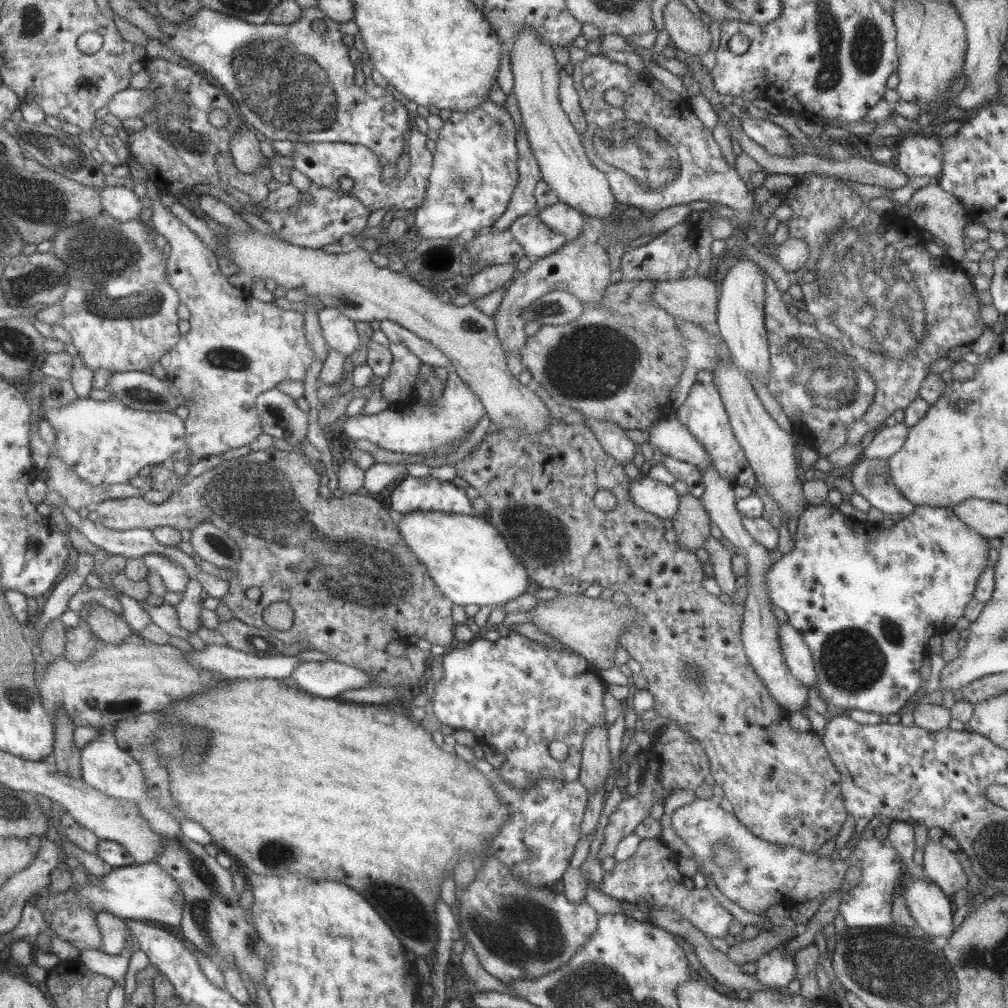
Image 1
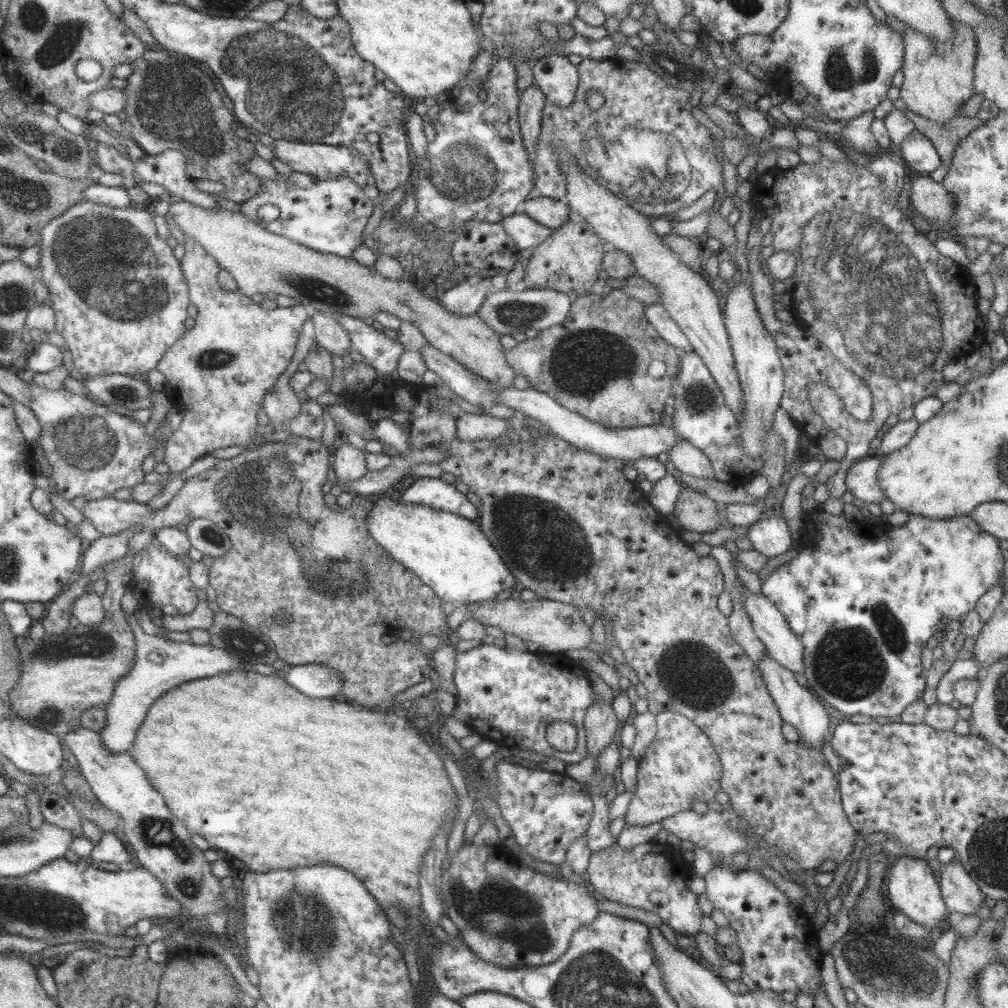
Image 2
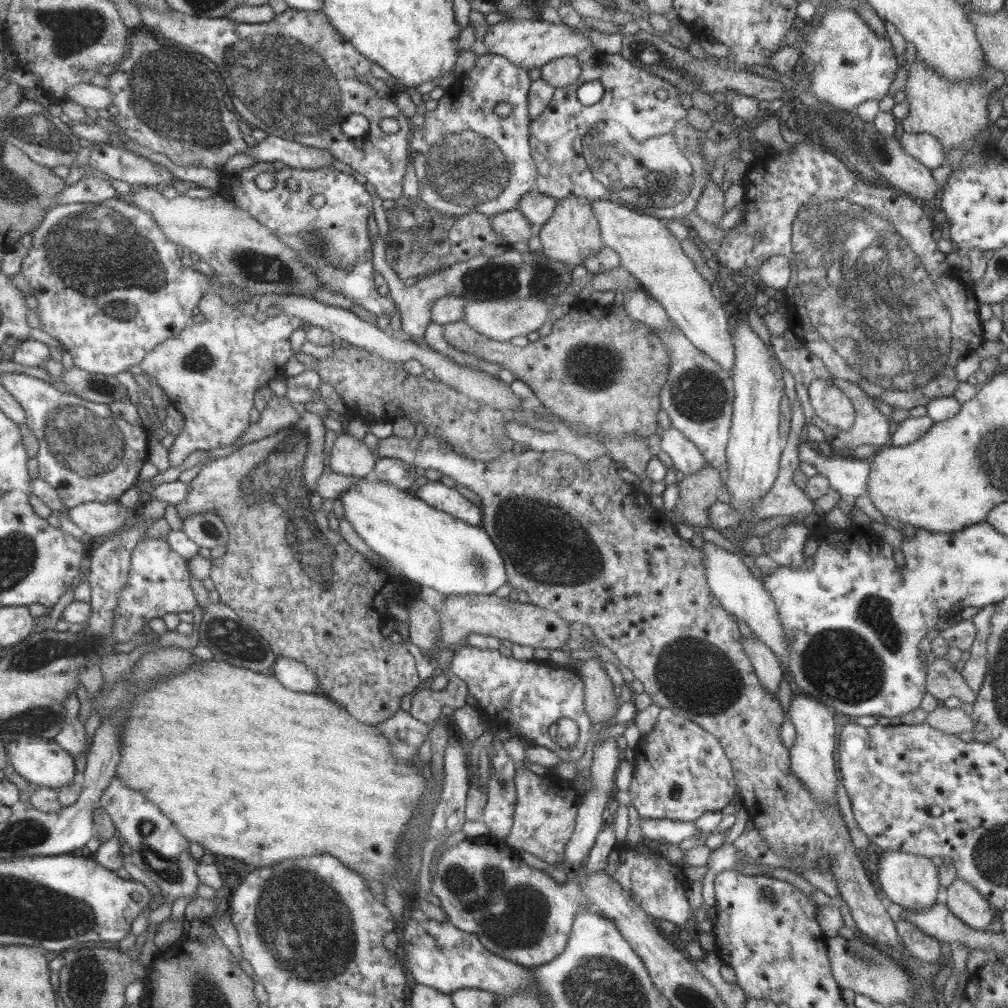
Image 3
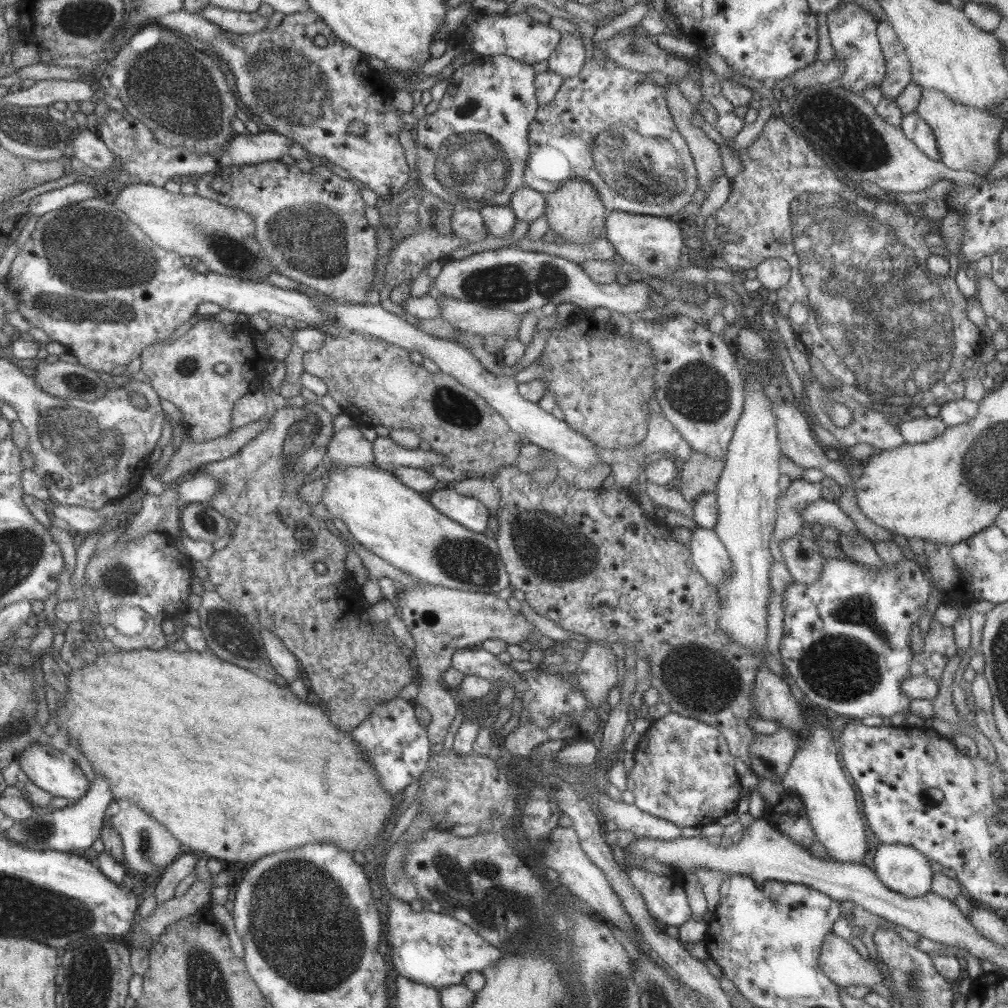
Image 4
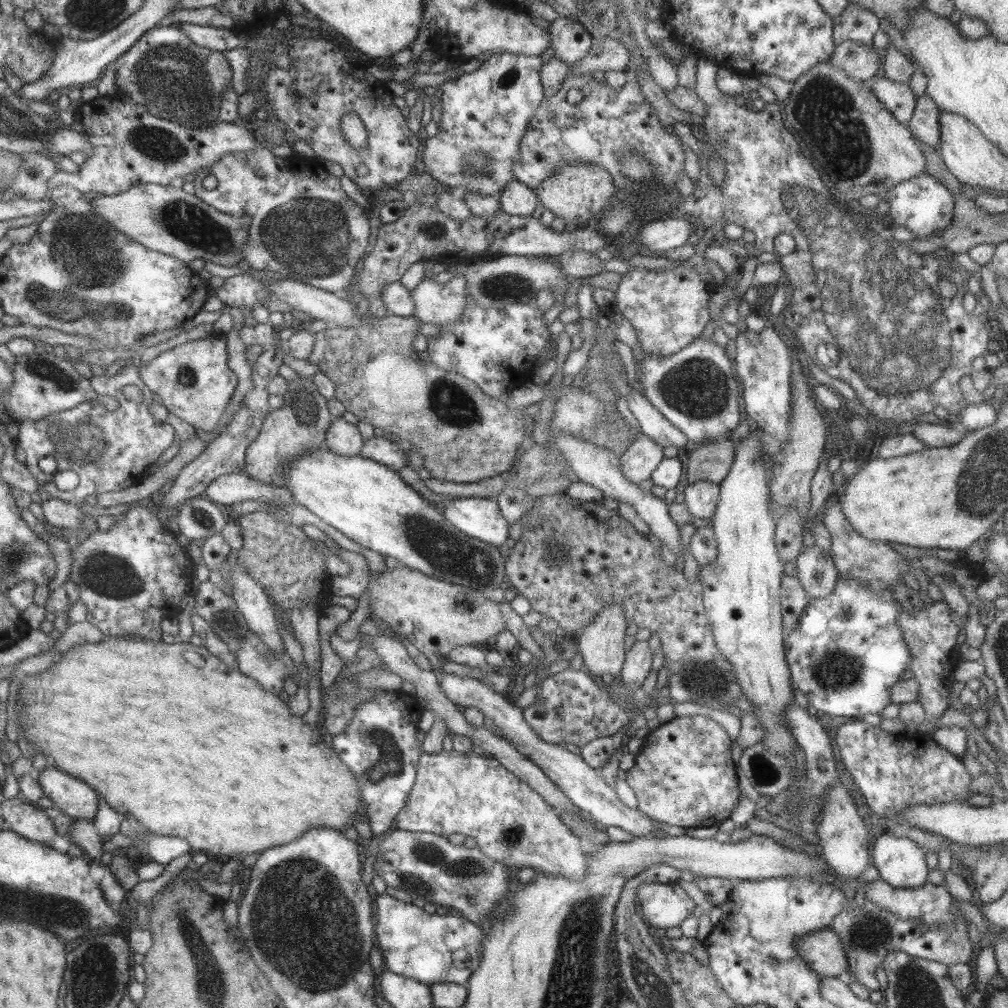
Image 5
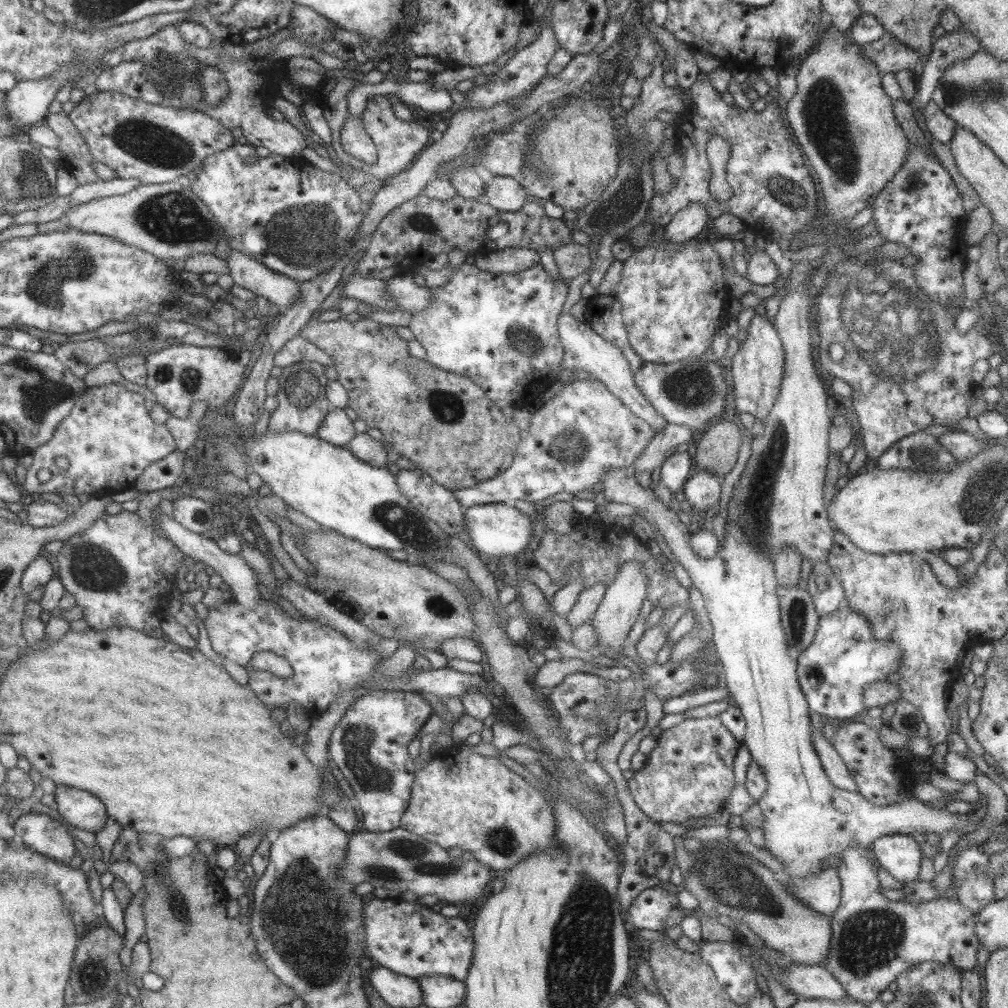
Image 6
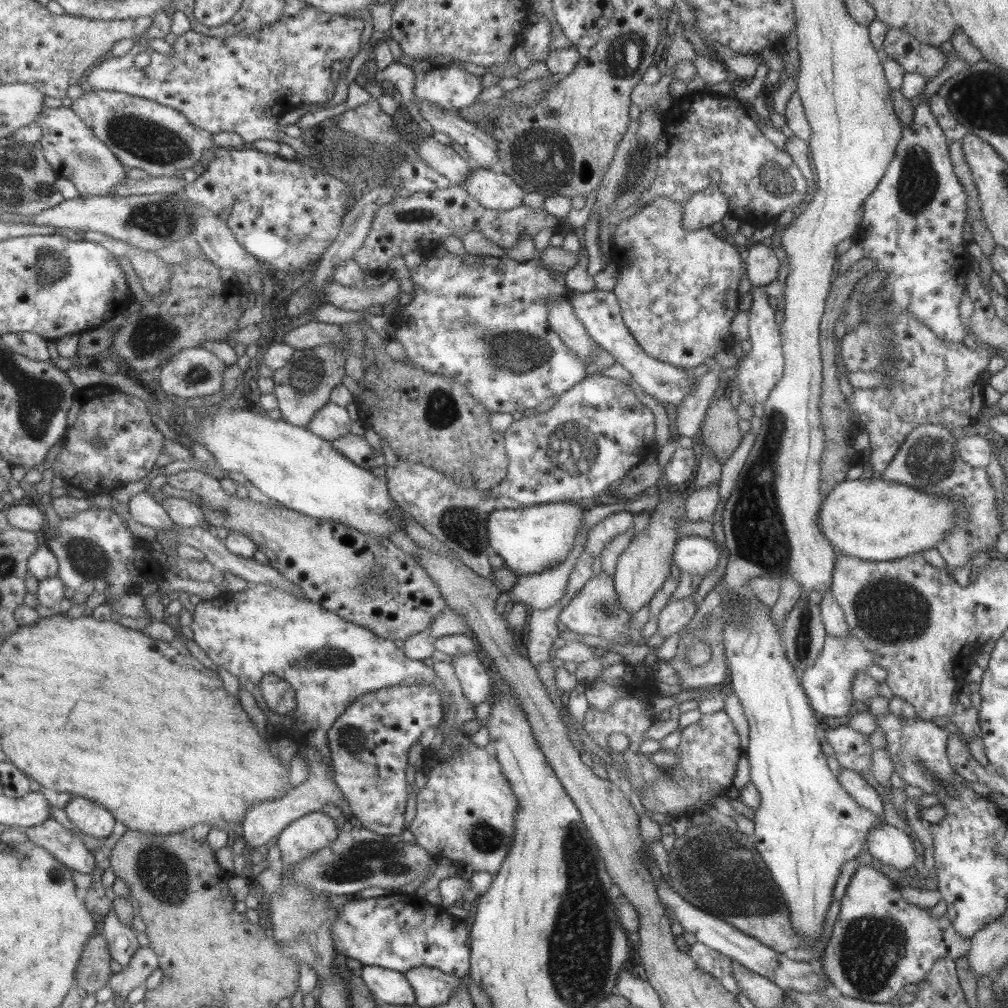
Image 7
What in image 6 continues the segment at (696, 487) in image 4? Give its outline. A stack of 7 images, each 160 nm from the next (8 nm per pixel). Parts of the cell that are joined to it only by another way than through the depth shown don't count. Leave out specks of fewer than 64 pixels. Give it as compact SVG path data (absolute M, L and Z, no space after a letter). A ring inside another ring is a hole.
M729 418L711 423L697 442L695 470L724 477L735 464L741 437L739 427Z

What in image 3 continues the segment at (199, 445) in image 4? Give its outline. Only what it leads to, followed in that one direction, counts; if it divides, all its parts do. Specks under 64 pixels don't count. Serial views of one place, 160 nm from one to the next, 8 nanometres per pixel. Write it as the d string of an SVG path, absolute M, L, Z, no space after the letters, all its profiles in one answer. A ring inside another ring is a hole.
M271 395L266 407L260 413L259 419L251 424L234 443L247 444L264 439L286 426L291 426L292 422L300 419L300 414L291 407L291 403L287 397Z

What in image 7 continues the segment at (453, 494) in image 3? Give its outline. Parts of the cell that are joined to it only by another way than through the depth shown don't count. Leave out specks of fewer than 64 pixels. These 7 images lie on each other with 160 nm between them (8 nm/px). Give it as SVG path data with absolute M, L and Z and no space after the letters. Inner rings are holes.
M571 502L541 503L521 508L504 508L502 506L488 512L486 520L487 540L491 551L498 554L503 563L518 576L540 573L554 566L554 562L563 561L573 546L574 536L577 534L583 512L592 503Z

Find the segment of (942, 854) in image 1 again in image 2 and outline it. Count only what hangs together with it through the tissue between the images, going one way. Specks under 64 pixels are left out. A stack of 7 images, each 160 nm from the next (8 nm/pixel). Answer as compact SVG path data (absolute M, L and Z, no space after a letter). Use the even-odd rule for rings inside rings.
M955 859L939 868L940 893L945 903L947 913L959 912L974 915L980 904L986 902L977 883L963 870L963 866Z

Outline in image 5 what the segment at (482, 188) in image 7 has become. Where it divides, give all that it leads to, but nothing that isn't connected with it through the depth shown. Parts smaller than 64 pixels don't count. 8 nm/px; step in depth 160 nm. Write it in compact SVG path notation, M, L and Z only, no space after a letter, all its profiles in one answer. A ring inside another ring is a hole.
M515 179L503 186L497 197L501 211L518 217L531 215L538 204L535 191Z

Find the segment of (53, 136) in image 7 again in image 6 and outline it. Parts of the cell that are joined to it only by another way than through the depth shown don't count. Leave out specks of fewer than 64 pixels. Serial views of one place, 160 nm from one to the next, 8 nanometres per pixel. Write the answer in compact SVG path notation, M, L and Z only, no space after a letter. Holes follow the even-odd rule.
M60 111L57 114L47 114L41 124L53 130L57 136L57 154L61 156L63 168L75 178L77 184L83 185L98 181L91 163L91 155L87 144L83 141L79 131L69 121L68 115Z

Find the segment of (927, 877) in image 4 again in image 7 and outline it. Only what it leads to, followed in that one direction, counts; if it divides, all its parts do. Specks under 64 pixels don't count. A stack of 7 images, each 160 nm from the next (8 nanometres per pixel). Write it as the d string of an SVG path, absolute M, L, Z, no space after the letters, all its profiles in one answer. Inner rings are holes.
M884 822L869 831L865 847L872 858L881 863L881 866L892 866L901 872L911 868L918 856L911 839L906 830Z

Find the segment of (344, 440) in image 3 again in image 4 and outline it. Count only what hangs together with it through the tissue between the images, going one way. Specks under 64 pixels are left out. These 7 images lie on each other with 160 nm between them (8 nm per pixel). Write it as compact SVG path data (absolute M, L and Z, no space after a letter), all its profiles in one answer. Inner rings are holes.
M357 425L335 431L326 446L325 456L332 466L374 465L372 442L362 437Z

